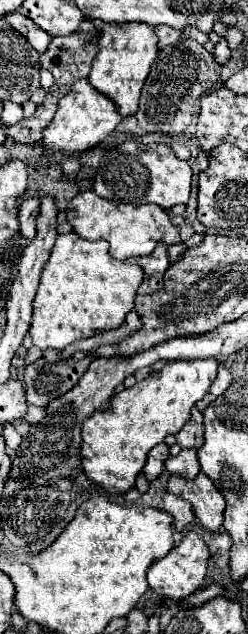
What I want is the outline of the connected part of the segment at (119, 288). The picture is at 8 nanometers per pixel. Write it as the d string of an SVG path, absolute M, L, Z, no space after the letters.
M76 233L58 235L34 297L32 343L42 351L46 347L64 349L72 341L90 337L96 331L120 327L126 313L134 309L134 297L142 277L144 271L138 265L118 261L108 253L106 239L86 241Z

